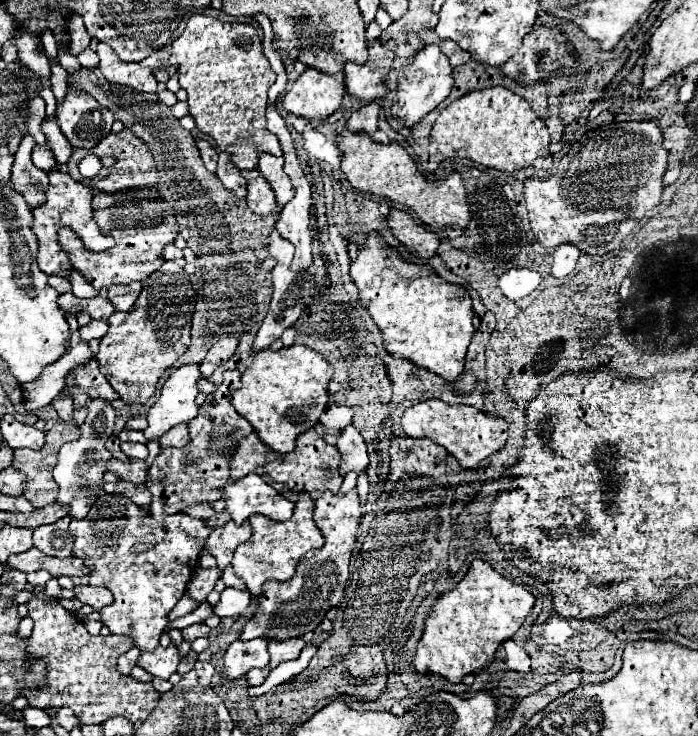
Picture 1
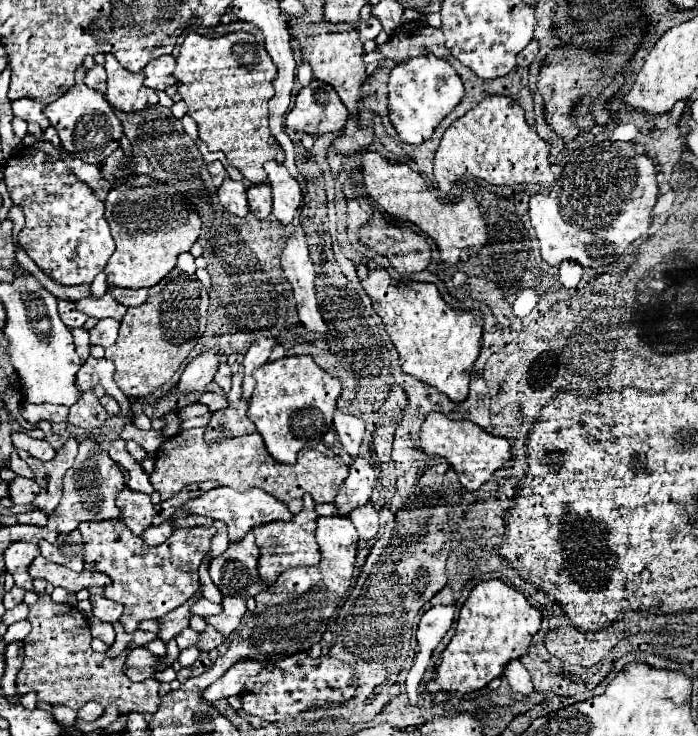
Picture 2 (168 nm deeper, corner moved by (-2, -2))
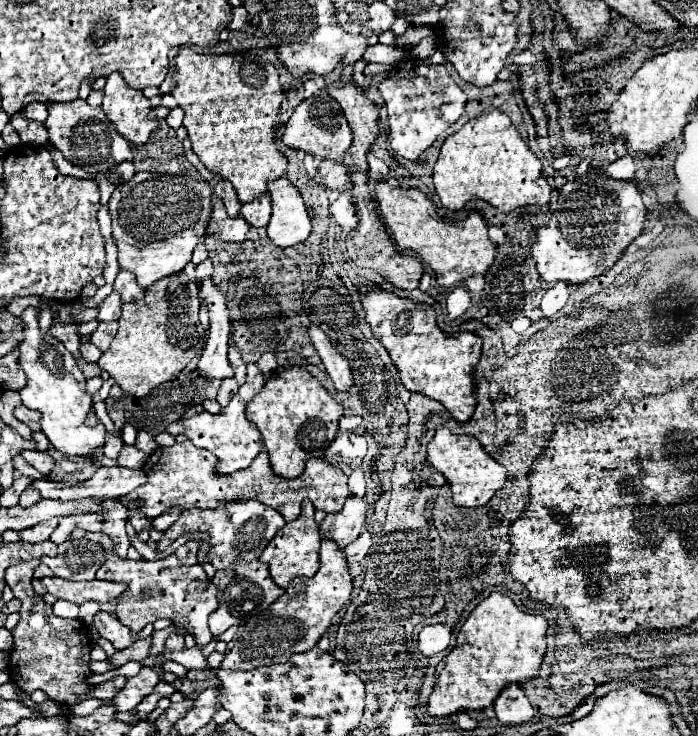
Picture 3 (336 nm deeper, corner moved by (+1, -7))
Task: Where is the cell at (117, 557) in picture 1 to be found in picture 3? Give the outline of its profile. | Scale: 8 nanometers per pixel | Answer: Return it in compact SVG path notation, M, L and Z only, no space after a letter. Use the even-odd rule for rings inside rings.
M80 528L74 529L71 533L71 538L81 537L100 543L102 549L106 551L108 561L96 573L96 579L124 581L128 585L128 591L118 599L116 611L118 611L118 619L132 633L138 633L148 623L154 623L156 619L164 617L164 619L170 619L176 627L186 629L186 633L190 633L194 637L198 647L204 647L204 645L208 645L208 641L212 641L212 633L208 629L208 617L218 607L218 589L214 583L208 583L208 575L204 573L202 564L198 561L198 550L203 541L188 541L186 545L176 549L176 553L172 553L170 557L150 563L150 561L118 559L112 551L112 539L104 533L88 533ZM144 587L150 587L150 599L142 601L140 593L144 591Z

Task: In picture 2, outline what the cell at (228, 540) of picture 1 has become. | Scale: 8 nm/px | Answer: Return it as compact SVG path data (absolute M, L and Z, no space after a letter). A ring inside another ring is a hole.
M253 530L247 532L247 536L239 542L229 542L229 548L225 554L217 556L209 564L209 574L215 586L221 590L223 596L255 596L265 586L257 584L257 558L259 548L255 544Z

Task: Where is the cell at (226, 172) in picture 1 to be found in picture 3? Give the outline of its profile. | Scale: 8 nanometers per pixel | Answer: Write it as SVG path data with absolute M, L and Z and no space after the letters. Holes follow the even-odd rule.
M220 199L214 200L212 219L208 223L208 235L218 237L224 243L242 243L246 239L248 223L242 217L228 217L224 203Z

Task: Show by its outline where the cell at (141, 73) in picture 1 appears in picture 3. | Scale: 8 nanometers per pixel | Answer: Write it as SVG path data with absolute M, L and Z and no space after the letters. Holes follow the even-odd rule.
M110 73L104 87L104 113L116 131L130 141L130 145L146 145L160 129L158 119L150 115L150 101L142 91L130 89L120 73Z

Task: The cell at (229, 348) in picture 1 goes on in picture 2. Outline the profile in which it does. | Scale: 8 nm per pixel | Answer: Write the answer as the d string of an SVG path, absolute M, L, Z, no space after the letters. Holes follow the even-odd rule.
M227 362L219 364L219 370L215 374L215 382L225 390L225 394L229 392L229 388L231 388L231 368L229 368Z

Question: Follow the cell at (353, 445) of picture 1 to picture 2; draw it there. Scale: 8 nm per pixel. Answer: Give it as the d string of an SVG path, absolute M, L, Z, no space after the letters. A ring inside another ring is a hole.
M355 456L349 466L349 476L343 480L343 486L335 498L335 504L339 508L337 514L347 516L353 508L367 504L373 492L373 480L375 472L371 464L367 464L363 456Z

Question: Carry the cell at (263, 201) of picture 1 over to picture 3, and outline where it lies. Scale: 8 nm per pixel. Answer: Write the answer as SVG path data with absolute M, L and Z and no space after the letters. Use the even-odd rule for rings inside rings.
M260 195L252 203L242 205L242 217L248 221L252 227L266 227L270 221L272 205L270 205L270 195Z

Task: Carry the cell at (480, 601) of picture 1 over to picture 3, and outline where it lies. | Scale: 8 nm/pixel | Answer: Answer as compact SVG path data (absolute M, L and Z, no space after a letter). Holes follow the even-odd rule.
M502 593L484 599L462 625L456 647L438 663L436 683L428 699L432 717L450 717L458 711L480 711L490 707L510 683L526 683L538 675L546 653L546 619L520 611Z

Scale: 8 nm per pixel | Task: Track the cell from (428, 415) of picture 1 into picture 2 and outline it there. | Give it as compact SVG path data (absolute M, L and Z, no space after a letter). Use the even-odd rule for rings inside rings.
M439 412L427 414L427 418L419 430L419 442L421 442L421 450L425 454L437 454L437 456L447 458L447 462L457 472L459 482L467 490L477 490L481 484L485 484L491 478L491 474L497 468L505 466L505 462L511 456L511 444L507 442L507 438L493 436L487 430L483 430L481 426L475 426L473 422L452 420Z

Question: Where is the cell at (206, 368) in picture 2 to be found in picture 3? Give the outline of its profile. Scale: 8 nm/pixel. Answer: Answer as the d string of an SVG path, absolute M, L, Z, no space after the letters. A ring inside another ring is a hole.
M210 277L198 279L200 283L200 303L206 303L210 315L210 331L198 363L198 373L208 379L234 377L234 370L228 360L230 338L230 315L226 307L224 293L212 283Z

